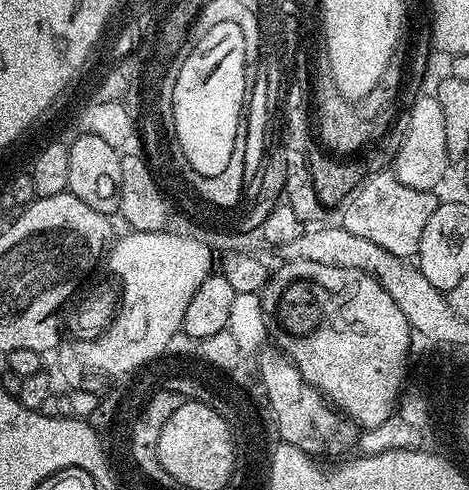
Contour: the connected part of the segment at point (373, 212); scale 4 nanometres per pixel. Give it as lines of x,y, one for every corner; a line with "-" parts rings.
393,172
377,173
367,177
349,201
341,206
340,225
352,235
368,239
398,258
413,258
420,247
420,235
424,235
424,227
440,203
439,198
434,198
433,192
424,193
404,187
395,179

